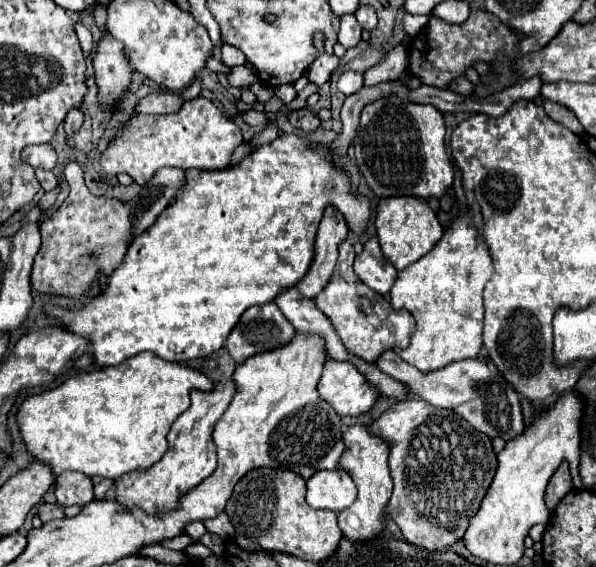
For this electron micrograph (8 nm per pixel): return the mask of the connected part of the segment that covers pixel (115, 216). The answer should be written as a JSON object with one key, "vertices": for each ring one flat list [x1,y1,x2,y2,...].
{"vertices":[[68,163,64,177,70,185,68,199,52,213,50,219,40,223,42,247,36,255,32,269,32,287,40,293,64,295,78,299,100,277,108,277,122,265,126,251,136,235,146,231,156,217,170,205,178,189,184,185,184,171,174,167,158,169,156,175,142,187,140,195,128,203,88,193,78,163]]}

